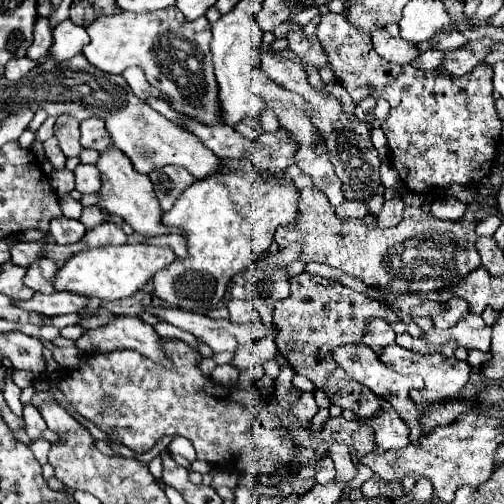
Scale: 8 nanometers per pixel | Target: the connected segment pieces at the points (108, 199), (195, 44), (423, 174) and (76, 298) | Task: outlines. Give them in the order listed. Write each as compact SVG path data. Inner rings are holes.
M110 147L108 151L100 153L96 167L102 173L102 189L100 191L104 193L104 199L98 203L100 207L108 209L110 213L120 215L124 219L124 223L128 223L142 237L156 237L156 235L164 235L164 233L184 235L182 227L166 227L162 223L162 209L156 199L152 181L148 179L148 175L138 173L132 167L130 159L122 151L116 151L116 147Z
M178 7L150 11L102 15L96 23L86 27L90 43L84 47L86 59L104 73L120 75L128 65L144 69L146 79L156 87L162 99L186 117L204 125L222 123L222 107L218 101L218 83L214 77L210 41L212 27L206 17L188 21Z
M332 13L322 15L320 25L316 29L316 37L324 53L328 55L328 63L334 71L334 77L352 95L356 105L360 105L364 97L372 97L372 93L384 97L390 103L390 113L388 119L382 123L382 131L386 133L388 139L390 161L396 167L408 191L432 193L438 187L446 187L450 183L476 185L480 179L492 173L502 121L498 119L494 109L493 69L488 63L478 63L470 73L462 77L454 77L442 69L420 71L412 65L390 65L372 49L372 41L368 35L352 31L344 15L332 15Z
M56 291L52 295L34 293L30 301L16 303L16 305L26 307L28 311L36 311L36 313L44 313L48 317L56 317L56 315L66 315L66 313L80 313L80 311L86 309L88 301L90 299L84 297L84 295L76 295L76 293L68 293L68 291Z

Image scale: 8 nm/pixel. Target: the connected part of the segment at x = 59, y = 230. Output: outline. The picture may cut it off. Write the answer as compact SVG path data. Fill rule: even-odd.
M58 217L58 219L52 219L52 223L50 223L50 235L54 237L54 241L58 245L76 243L84 237L84 233L86 233L86 227L76 219Z

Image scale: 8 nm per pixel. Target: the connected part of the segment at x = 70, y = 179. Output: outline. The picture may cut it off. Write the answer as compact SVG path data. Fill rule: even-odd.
M60 169L60 171L52 171L50 173L50 185L56 191L58 197L64 197L68 193L72 193L76 189L76 181L74 181L74 171L70 169Z

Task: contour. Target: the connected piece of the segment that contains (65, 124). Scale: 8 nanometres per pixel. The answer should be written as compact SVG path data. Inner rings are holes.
M69 115L58 117L54 125L54 137L58 139L66 157L80 155L82 145L78 141L80 139L80 123L77 119L72 119Z

